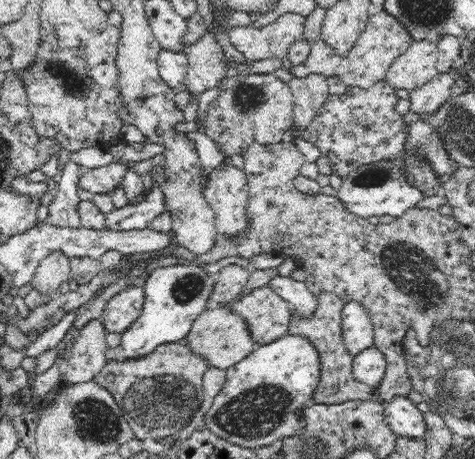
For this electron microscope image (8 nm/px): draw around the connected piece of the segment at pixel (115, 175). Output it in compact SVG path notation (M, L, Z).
M121 161L96 167L82 174L79 178L78 188L92 193L112 193L123 184L126 165Z

